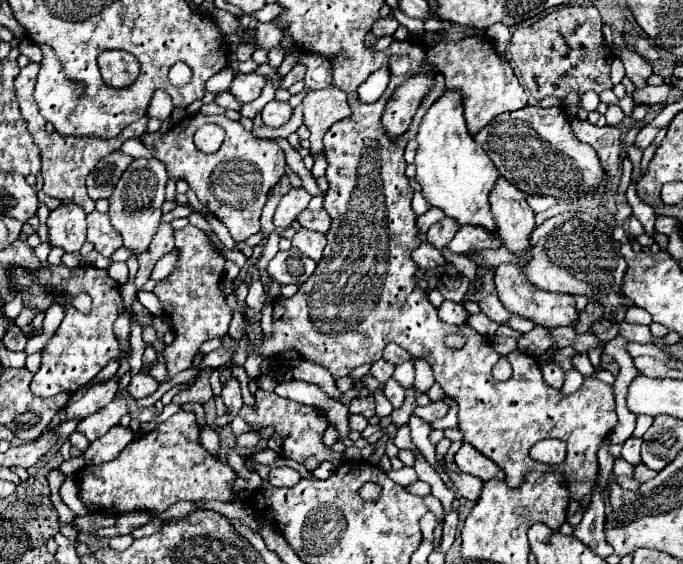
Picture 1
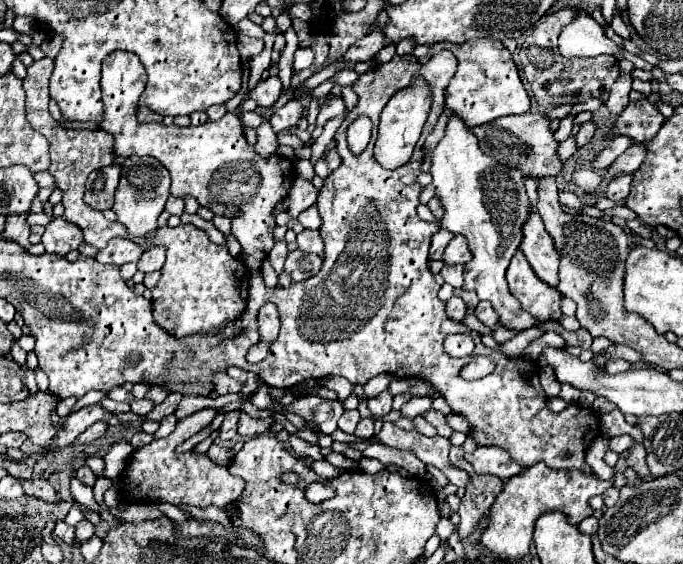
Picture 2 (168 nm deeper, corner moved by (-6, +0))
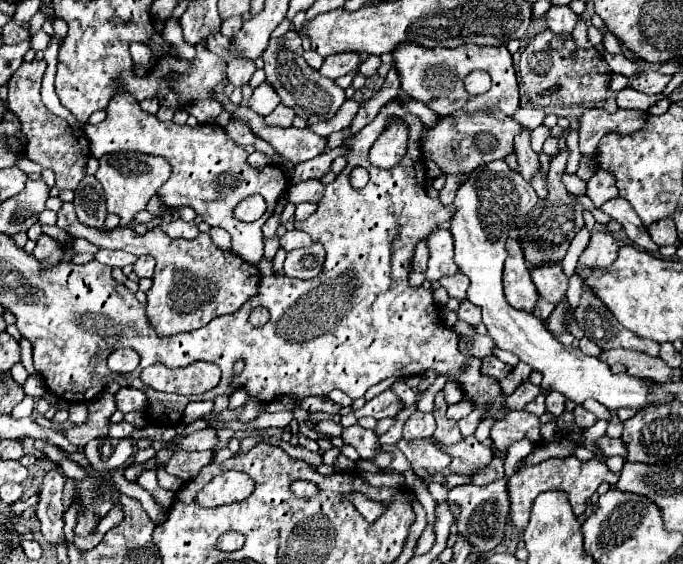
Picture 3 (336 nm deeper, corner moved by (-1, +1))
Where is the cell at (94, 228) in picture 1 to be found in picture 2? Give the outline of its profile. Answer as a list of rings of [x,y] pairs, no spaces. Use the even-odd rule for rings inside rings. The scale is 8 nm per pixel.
[[[114,238],[110,240],[110,244],[106,248],[102,248],[96,254],[96,260],[102,264],[126,264],[126,262],[138,262],[138,258],[142,256],[142,248],[138,244],[134,244],[128,238]]]

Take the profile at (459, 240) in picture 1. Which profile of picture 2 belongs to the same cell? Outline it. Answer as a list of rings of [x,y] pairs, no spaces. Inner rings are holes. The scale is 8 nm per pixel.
[[[454,236],[442,256],[442,262],[444,264],[466,264],[468,260],[470,260],[470,248],[466,248],[466,238]]]

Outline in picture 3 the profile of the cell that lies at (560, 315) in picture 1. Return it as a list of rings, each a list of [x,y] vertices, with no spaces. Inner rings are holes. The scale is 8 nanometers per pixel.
[[[515,229],[509,233],[507,253],[509,255],[505,259],[505,269],[503,269],[505,299],[515,309],[533,311],[539,297],[537,297],[537,289],[533,287],[531,275],[529,275],[529,265],[523,257],[519,237],[517,237]]]

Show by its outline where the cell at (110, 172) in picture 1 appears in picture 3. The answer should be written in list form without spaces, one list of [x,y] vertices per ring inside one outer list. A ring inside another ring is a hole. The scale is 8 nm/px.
[[[83,177],[79,187],[75,189],[75,211],[77,217],[83,225],[95,227],[95,229],[105,229],[105,217],[107,217],[107,207],[105,207],[105,195],[103,187],[95,177]]]

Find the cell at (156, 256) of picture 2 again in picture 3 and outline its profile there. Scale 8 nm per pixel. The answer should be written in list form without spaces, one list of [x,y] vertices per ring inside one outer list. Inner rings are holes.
[[[145,255],[145,257],[139,257],[133,265],[133,271],[139,275],[139,277],[153,277],[153,269],[155,269],[155,259]]]

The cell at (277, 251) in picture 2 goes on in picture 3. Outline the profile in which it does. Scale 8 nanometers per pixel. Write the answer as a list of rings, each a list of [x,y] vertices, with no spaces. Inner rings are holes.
[[[273,213],[273,215],[265,221],[265,225],[263,225],[263,235],[265,235],[265,237],[273,237],[279,225],[281,225],[281,215],[279,215],[279,213]]]

